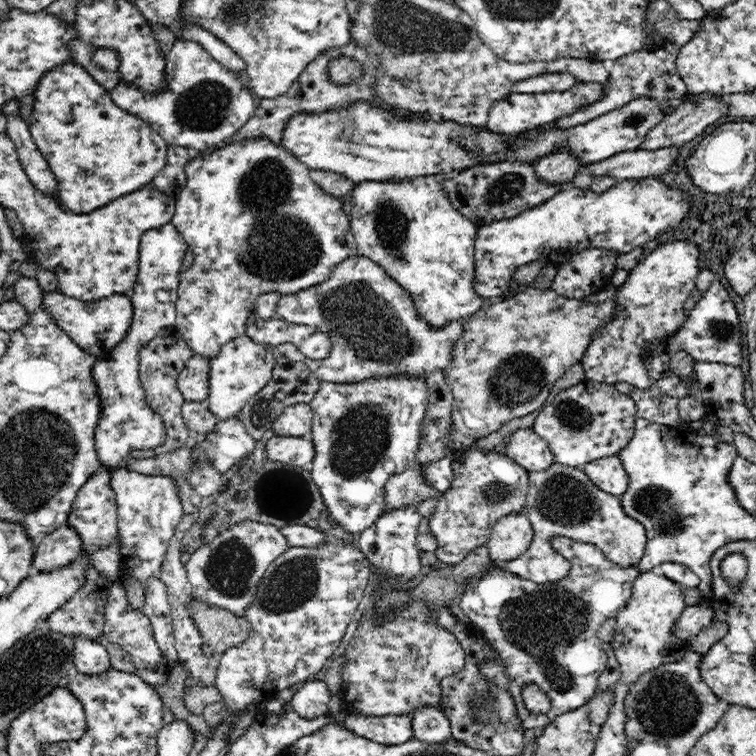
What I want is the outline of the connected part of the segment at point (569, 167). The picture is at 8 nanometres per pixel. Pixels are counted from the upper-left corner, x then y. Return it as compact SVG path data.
M560 150L552 156L546 156L534 165L535 176L538 176L538 179L548 186L568 185L581 170L582 166L578 160L570 156L567 150Z

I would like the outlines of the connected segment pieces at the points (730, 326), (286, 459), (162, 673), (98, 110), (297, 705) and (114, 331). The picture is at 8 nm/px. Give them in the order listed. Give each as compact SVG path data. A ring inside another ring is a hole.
M717 279L706 291L702 291L701 295L681 329L671 335L664 352L671 357L678 350L682 350L690 354L695 362L719 362L738 367L742 362L742 330L740 330L738 312L732 300L728 300L730 294Z
M274 435L266 442L268 461L310 467L316 450L309 436Z
M114 581L110 586L109 598L104 607L106 619L104 634L109 642L120 645L132 658L136 666L136 675L145 679L150 685L158 686L167 681L170 665L166 665L166 658L153 634L153 625L144 611L134 610L128 603L128 596L122 582Z
M76 62L63 63L62 65L55 66L48 74L41 80L41 85L38 90L34 91L32 96L34 102L34 110L30 120L28 120L29 131L31 132L34 142L37 144L38 150L49 164L50 170L53 172L56 181L58 182L58 199L60 199L61 208L63 210L69 209L70 211L77 212L78 214L86 214L88 211L96 210L101 206L106 206L109 202L115 201L117 198L125 196L126 194L134 193L151 186L153 179L157 177L159 172L164 168L167 161L167 142L152 128L152 125L147 124L139 117L126 113L121 107L118 107L112 100L108 90L105 90L94 78L88 74L82 65Z
M312 679L296 690L290 700L294 711L306 719L326 715L329 712L328 704L331 694L326 683L322 680Z
M59 290L46 291L44 305L54 320L57 320L58 327L66 331L66 334L82 350L89 351L98 358L108 354L112 348L120 344L133 326L133 301L129 293L112 294L95 301L83 301L61 293Z

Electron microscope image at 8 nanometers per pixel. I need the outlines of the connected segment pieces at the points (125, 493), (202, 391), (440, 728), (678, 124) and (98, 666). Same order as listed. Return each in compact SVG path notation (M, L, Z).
M120 467L111 472L111 487L117 504L117 533L123 540L119 549L123 574L133 576L145 588L151 575L161 575L170 539L182 521L176 479L172 475L145 475Z
M194 354L177 378L177 387L188 402L202 402L209 397L209 361L208 355Z
M426 708L414 709L411 715L413 722L413 736L425 743L445 743L452 739L451 724L441 709Z
M705 92L700 94L700 98L697 96L692 94L684 105L677 103L679 108L647 132L639 148L656 150L683 145L726 115L726 107L719 100Z
M73 636L73 671L90 675L102 675L111 670L107 648L88 636Z

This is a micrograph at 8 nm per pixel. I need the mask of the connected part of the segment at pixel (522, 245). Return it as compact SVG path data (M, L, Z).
M654 177L627 179L620 181L609 190L597 194L589 189L580 190L572 186L558 192L541 205L522 211L514 218L502 219L477 228L475 235L475 276L474 290L485 300L500 296L509 288L509 282L516 279L518 267L533 260L541 260L542 264L558 264L568 262L572 255L586 249L618 250L622 254L634 250L640 244L652 240L654 236L668 232L676 224L680 224L690 208L690 196L666 188Z

